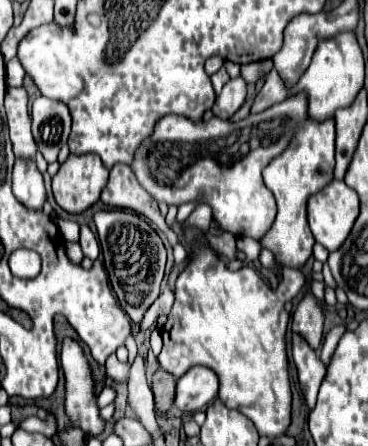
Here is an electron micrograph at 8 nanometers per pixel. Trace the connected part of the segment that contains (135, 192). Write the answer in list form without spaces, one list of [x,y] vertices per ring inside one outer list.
[[[115,164],[109,172],[107,186],[101,192],[101,200],[121,210],[135,210],[145,216],[157,230],[165,232],[165,218],[157,208],[157,200],[139,184],[135,172],[127,164]]]

